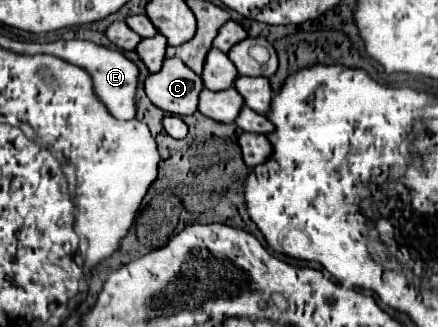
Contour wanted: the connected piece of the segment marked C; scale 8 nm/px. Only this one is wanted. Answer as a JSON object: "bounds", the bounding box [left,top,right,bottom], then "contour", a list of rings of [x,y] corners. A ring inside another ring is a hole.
{"bounds":[145,59,203,115],"contour":[[[165,59],[163,69],[145,81],[145,93],[153,105],[173,115],[193,115],[199,107],[203,79],[179,59]]]}

